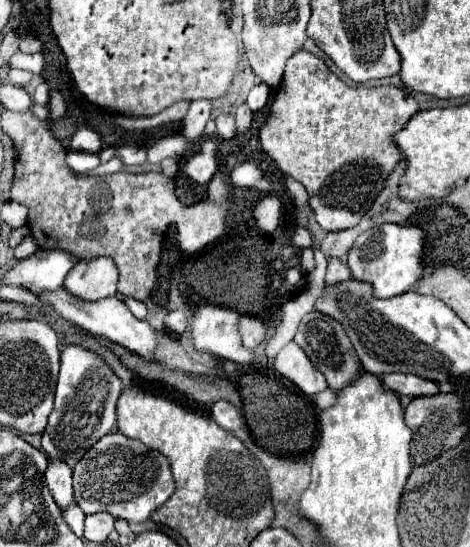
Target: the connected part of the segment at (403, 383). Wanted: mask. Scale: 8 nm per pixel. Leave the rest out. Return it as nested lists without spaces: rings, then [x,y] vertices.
[[[386,374],[382,376],[382,382],[388,386],[388,390],[394,390],[400,396],[432,396],[440,392],[440,382],[426,380],[414,374]]]

